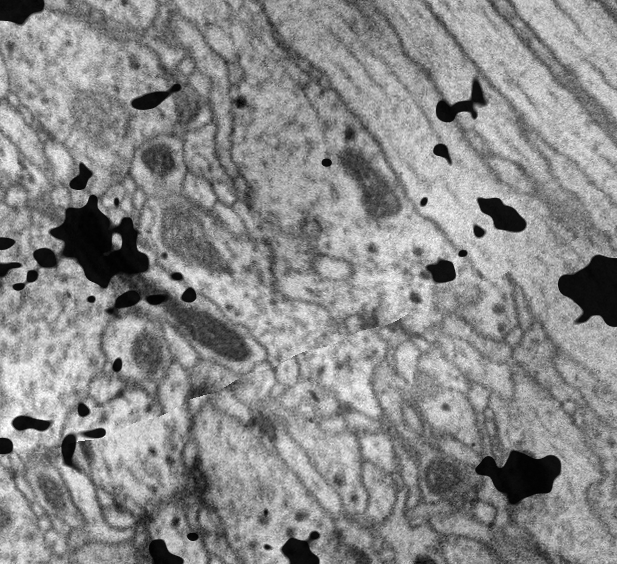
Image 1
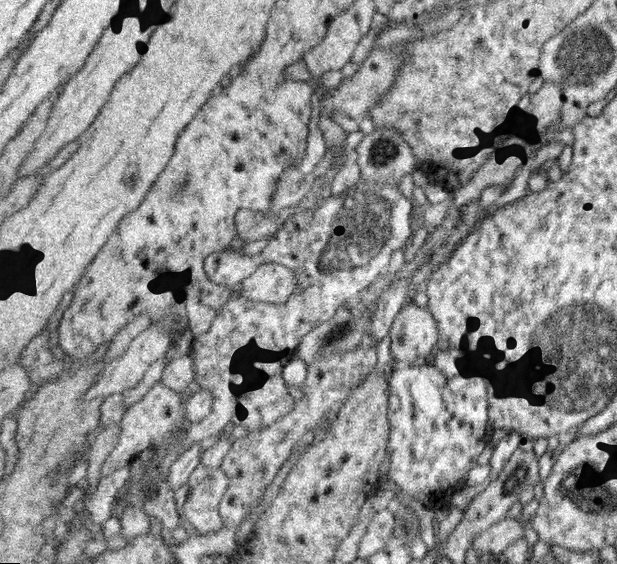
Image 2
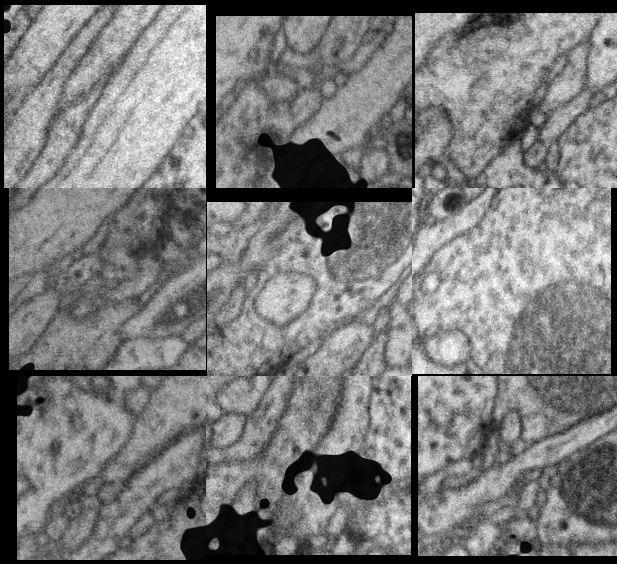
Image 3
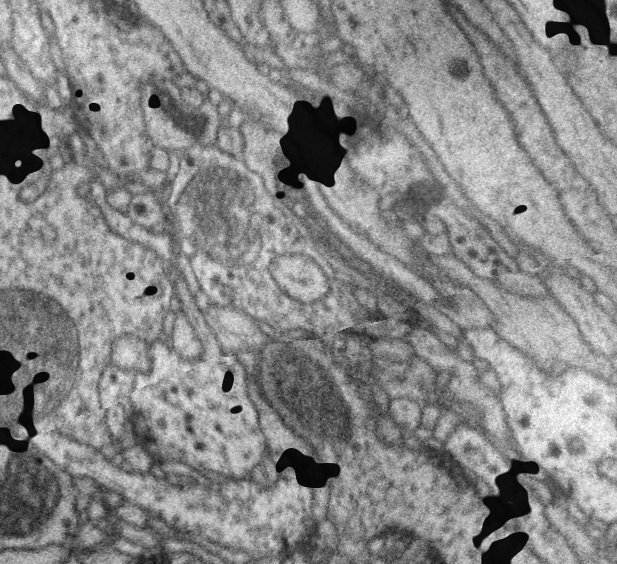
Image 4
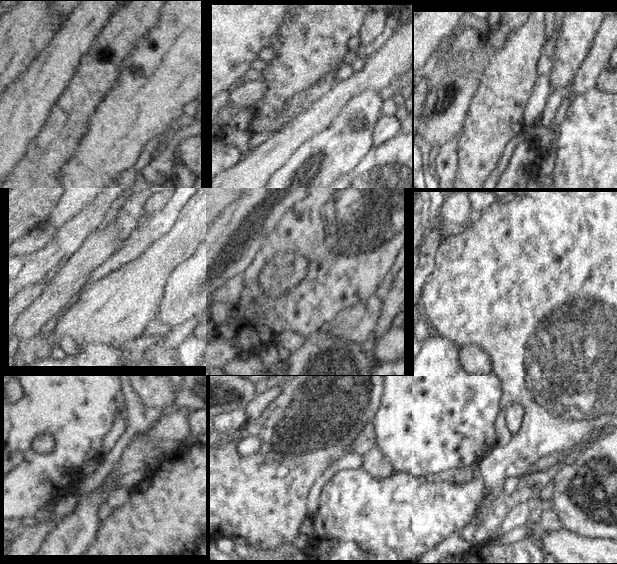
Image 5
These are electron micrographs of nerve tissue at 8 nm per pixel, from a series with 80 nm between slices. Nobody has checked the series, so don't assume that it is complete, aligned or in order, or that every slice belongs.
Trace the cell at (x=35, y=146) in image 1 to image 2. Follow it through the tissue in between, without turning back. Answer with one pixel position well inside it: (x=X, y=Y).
(x=546, y=103)

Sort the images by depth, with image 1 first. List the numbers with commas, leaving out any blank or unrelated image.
1, 2, 3, 4, 5

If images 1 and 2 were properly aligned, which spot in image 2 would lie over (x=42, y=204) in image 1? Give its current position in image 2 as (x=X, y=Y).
(x=514, y=196)

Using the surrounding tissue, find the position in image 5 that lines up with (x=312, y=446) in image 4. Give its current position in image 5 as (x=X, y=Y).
(x=325, y=452)

